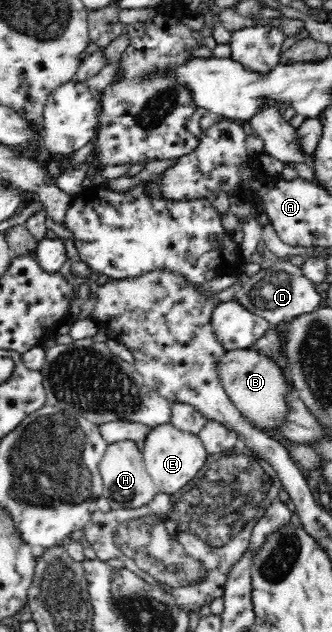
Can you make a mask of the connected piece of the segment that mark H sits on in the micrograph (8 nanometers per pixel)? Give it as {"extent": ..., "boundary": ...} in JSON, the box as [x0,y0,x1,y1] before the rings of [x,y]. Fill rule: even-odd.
{"extent":[99,441,159,510],"boundary":[[[117,441],[107,446],[105,455],[99,463],[100,475],[104,482],[104,497],[107,497],[113,510],[137,510],[143,508],[159,491],[146,471],[142,452],[135,441]]]}

